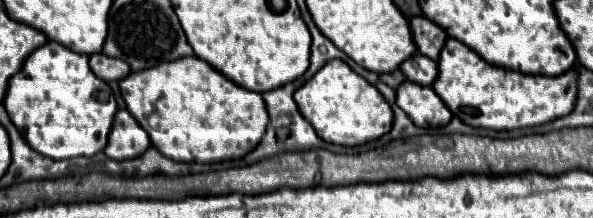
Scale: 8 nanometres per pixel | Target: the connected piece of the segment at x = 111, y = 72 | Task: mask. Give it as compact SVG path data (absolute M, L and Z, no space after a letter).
M93 54L89 56L89 66L95 72L95 76L103 78L103 80L123 80L131 68L127 62L119 60L119 58L111 58L105 54Z

